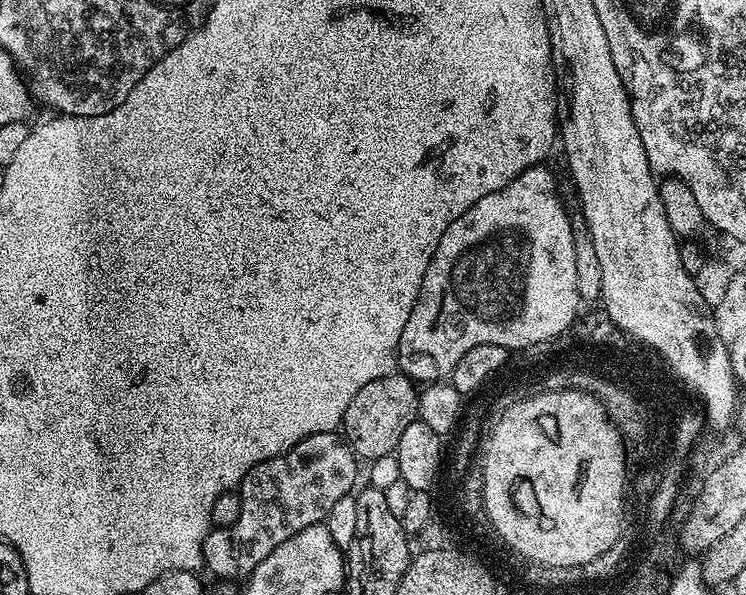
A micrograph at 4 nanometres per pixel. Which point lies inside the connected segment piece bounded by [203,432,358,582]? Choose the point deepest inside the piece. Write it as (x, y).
(280, 497)

